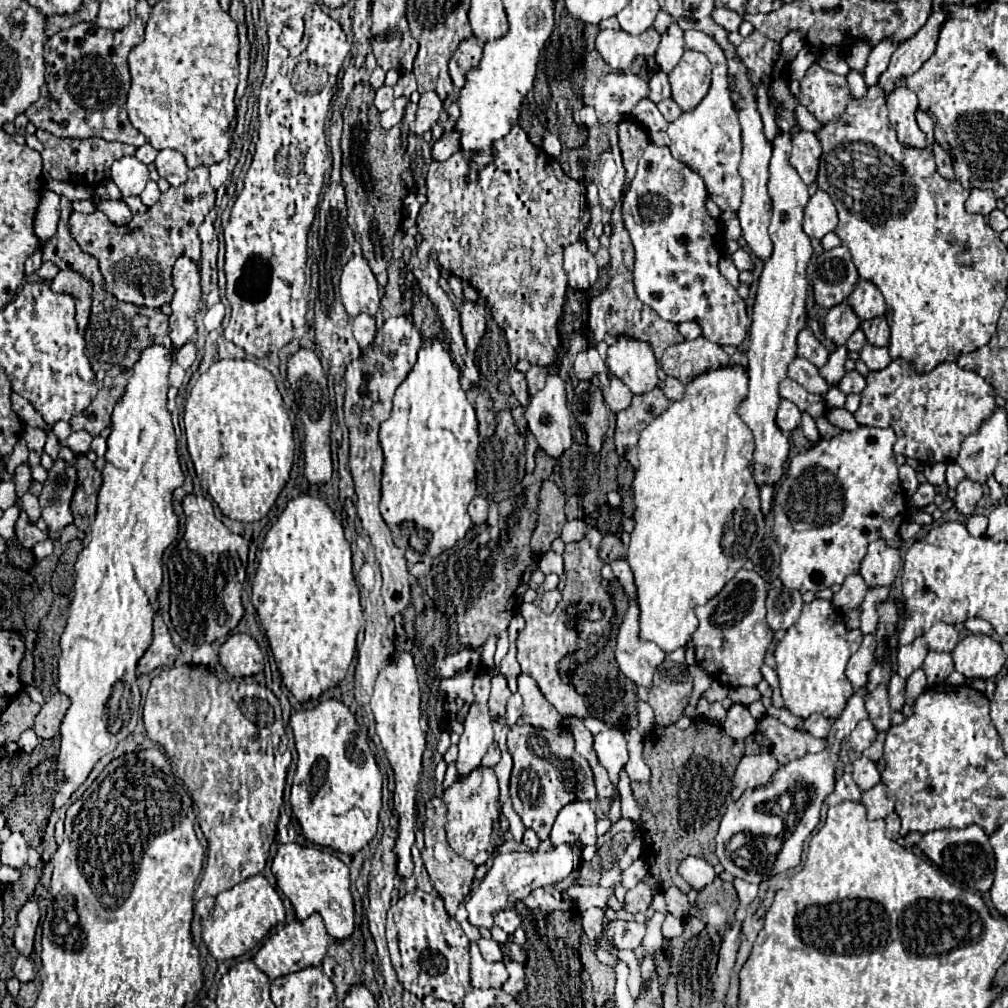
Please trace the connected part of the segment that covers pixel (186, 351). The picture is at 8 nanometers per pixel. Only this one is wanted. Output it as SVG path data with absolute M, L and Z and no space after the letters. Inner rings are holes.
M186 343L184 347L180 347L178 353L176 353L176 357L174 357L174 361L178 365L182 365L186 371L190 369L190 365L192 365L194 359L196 359L196 345L194 343Z

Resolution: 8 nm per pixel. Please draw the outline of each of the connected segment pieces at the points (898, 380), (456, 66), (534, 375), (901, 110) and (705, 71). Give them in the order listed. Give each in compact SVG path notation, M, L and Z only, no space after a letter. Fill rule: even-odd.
M894 359L886 369L882 371L870 371L866 377L866 389L860 393L862 401L858 411L854 413L856 421L860 425L868 427L892 427L896 431L896 445L894 453L904 455L910 459L916 459L926 465L934 463L952 463L956 461L956 453L960 453L960 445L964 437L974 433L982 421L994 411L994 389L974 371L964 371L956 367L956 363L940 363L934 371L918 375L914 365L904 361L904 359ZM914 393L922 393L924 399L914 399Z
M470 37L458 45L454 57L450 59L450 77L454 81L454 87L464 87L464 77L468 75L468 69L476 69L476 61L480 61L480 49L482 45L476 37Z
M532 365L526 371L526 379L528 379L528 391L530 391L530 395L534 395L534 393L538 393L544 387L546 371L542 367L538 367L538 365Z
M900 77L896 81L896 89L886 95L888 111L890 111L890 123L894 125L900 143L924 149L926 147L926 135L918 129L914 113L918 109L918 99L914 91L908 91L906 79Z
M686 51L674 71L668 75L672 85L672 99L682 111L694 109L708 93L710 61L704 53Z

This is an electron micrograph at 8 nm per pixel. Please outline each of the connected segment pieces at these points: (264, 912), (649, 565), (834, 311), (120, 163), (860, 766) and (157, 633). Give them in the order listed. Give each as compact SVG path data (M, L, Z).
M254 875L228 891L222 891L216 897L216 905L210 911L210 917L202 925L202 939L210 953L218 959L234 959L250 951L274 925L282 923L286 917L282 899L274 887L264 879L264 875Z
M728 365L720 369L710 369L700 375L696 375L688 385L686 385L686 395L680 401L674 401L660 417L656 417L642 433L638 441L638 461L640 467L636 471L632 489L634 489L634 531L630 533L630 545L628 545L628 557L626 561L630 563L634 571L634 581L636 581L636 597L640 605L640 639L644 641L654 641L658 647L662 647L666 653L686 645L692 637L692 633L698 627L698 619L694 615L694 605L708 603L712 597L716 597L722 587L736 575L736 571L742 569L742 565L756 553L756 543L758 537L764 535L764 515L760 511L760 497L758 497L758 487L750 475L750 461L754 453L754 439L750 429L744 425L744 421L736 415L738 403L746 397L748 393L748 375L742 365Z
M844 299L840 305L834 305L832 309L828 309L828 315L826 315L826 321L824 321L822 329L824 329L826 339L834 341L836 345L844 345L848 341L848 337L858 327L860 327L860 319L852 311L848 301Z
M122 157L112 165L112 181L118 185L122 197L140 195L150 179L148 167L136 157Z
M858 757L854 763L854 773L852 773L856 785L864 791L874 787L876 783L880 783L880 773L876 769L876 763L870 761L868 757Z
M162 615L154 617L154 641L138 661L138 673L150 673L160 667L172 667L176 661L176 647L172 645L170 633Z

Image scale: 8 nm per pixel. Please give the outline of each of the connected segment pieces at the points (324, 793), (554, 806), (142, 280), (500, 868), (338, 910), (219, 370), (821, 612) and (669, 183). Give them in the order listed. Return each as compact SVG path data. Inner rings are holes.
M324 699L314 709L296 711L290 717L290 727L298 743L298 765L292 783L292 811L302 825L302 833L308 841L332 847L340 853L356 853L364 849L376 835L378 813L382 807L383 777L370 751L368 739L356 723L350 709L338 699Z
M512 725L508 733L508 751L514 759L510 777L510 799L526 829L532 829L540 841L550 837L558 811L576 799L596 799L590 765L574 751L572 733L566 729L546 731L532 725Z
M200 165L190 169L188 181L180 187L170 187L162 193L160 201L146 213L136 213L128 225L114 225L110 219L96 211L92 215L72 213L70 233L80 243L82 251L94 255L106 279L106 289L118 299L132 305L160 309L172 303L172 265L176 257L186 255L200 265L200 239L198 227L214 207L216 191L208 183L208 167Z
M558 845L546 853L540 853L540 851L500 853L494 859L484 881L480 883L480 889L474 891L474 895L470 895L470 899L466 901L468 921L476 927L490 929L494 925L494 915L500 909L512 909L514 903L520 899L526 899L530 895L530 891L534 891L538 887L554 885L554 883L566 879L572 871L580 869L582 849L584 849L584 845Z
M286 843L280 845L274 863L272 873L276 877L276 885L282 889L282 893L290 899L294 905L296 917L302 921L310 913L318 911L322 913L322 919L326 923L326 931L334 939L346 939L354 931L354 903L350 895L350 879L348 879L348 867L332 853L316 849L316 847L302 847L298 843Z
M248 359L216 361L192 387L184 425L196 475L220 511L236 521L266 517L294 461L293 425L272 373Z
M814 599L812 603L804 605L800 619L786 631L786 637L774 651L784 709L802 719L808 719L812 713L820 713L832 721L840 717L848 697L854 693L850 681L844 675L844 669L850 655L860 647L860 641L860 629L848 631L842 615L832 607L830 601Z
M650 143L644 149L638 173L622 199L622 219L636 249L634 287L638 299L662 319L672 323L696 321L708 341L738 347L746 337L750 319L744 299L718 271L722 257L716 243L718 223L704 209L706 197L702 177L676 161L668 147Z

